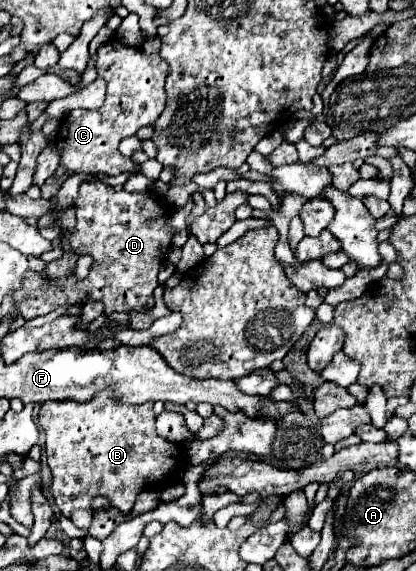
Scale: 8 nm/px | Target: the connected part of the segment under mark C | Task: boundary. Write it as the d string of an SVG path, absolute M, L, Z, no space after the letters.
M110 40L98 50L96 70L98 76L108 82L106 100L98 110L72 110L62 120L56 136L56 148L62 154L60 164L74 174L102 172L106 176L118 176L122 172L134 172L138 164L134 164L132 158L124 158L118 152L118 144L122 138L134 136L138 128L154 124L162 114L166 104L164 82L170 68L158 54L144 54L142 48Z

